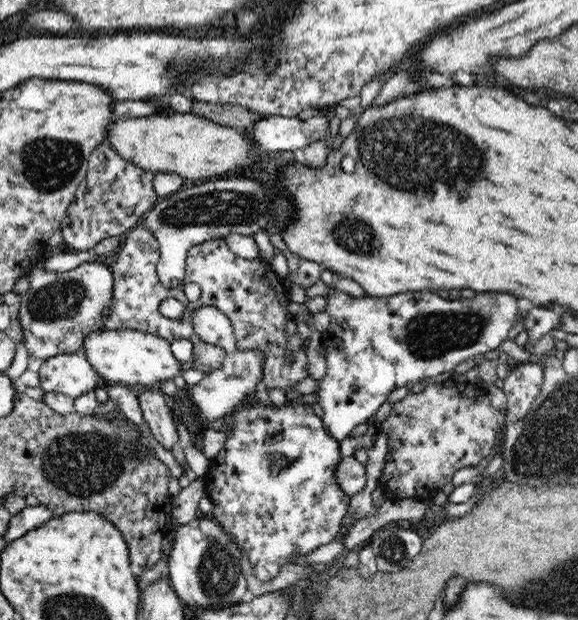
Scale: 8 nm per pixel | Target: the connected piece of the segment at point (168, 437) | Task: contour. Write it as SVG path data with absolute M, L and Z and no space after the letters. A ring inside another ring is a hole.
M141 388L135 389L135 391L137 391L143 418L153 436L164 448L170 450L173 444L179 440L173 404L159 388Z

